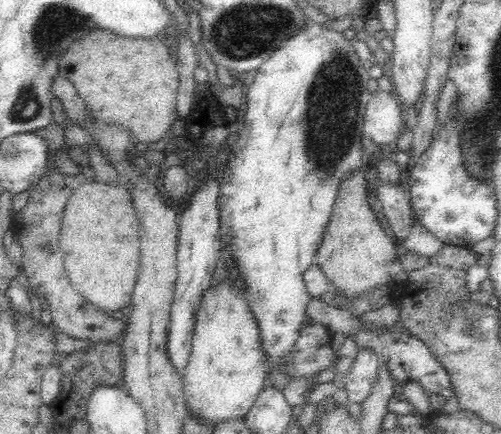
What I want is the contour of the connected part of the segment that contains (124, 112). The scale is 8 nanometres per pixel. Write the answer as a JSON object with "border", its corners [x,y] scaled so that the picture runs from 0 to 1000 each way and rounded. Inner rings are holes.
{"border":[[[184,67],[148,94],[116,131],[120,175],[140,184],[160,219],[176,260],[188,272],[190,286],[246,288],[263,309],[263,332],[299,332],[315,339],[325,327],[331,306],[341,302],[343,286],[357,274],[353,256],[353,210],[357,177],[363,177],[365,152],[337,111],[325,85],[248,85],[214,67]]]}

